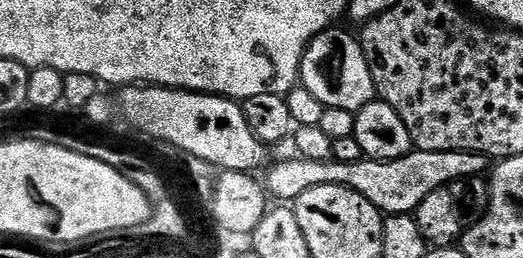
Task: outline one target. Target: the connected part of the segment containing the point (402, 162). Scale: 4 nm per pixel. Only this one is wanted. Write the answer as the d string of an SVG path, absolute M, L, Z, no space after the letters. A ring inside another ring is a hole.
M411 150L397 159L362 158L356 163L343 163L331 158L324 161L308 160L301 157L284 159L269 166L266 186L280 201L295 201L306 189L318 189L318 185L350 187L370 205L374 205L385 216L410 215L430 193L448 187L454 181L471 175L484 175L489 170L490 160L486 155L473 151L418 151Z

